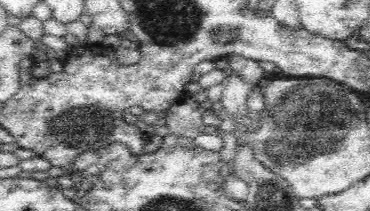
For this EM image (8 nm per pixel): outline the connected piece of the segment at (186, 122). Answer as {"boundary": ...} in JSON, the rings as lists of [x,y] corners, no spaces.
{"boundary":[[[189,96],[171,104],[171,107],[165,111],[163,123],[173,135],[193,139],[204,133],[206,126],[202,121],[199,103],[194,97]]]}

